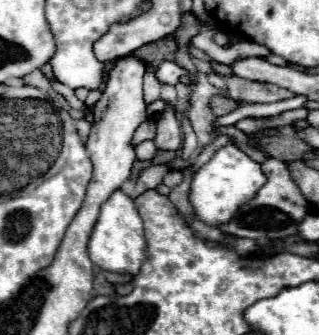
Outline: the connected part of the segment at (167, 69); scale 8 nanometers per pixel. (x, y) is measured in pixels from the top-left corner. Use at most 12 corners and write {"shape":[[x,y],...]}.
{"shape":[[162,62],[156,70],[160,82],[176,84],[188,76],[176,62]]}

